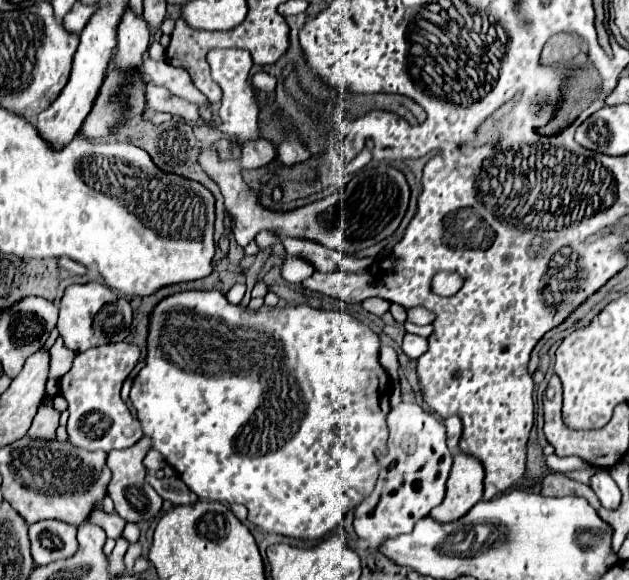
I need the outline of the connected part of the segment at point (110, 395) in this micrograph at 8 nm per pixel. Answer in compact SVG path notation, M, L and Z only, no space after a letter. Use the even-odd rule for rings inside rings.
M117 342L115 346L97 346L75 356L73 368L61 378L61 394L69 402L67 434L73 446L111 452L129 448L141 440L141 424L131 416L129 408L119 396L125 378L137 366L139 358L141 350L129 342Z

